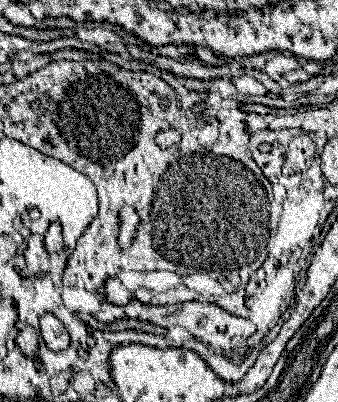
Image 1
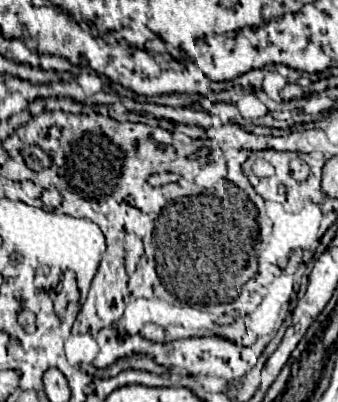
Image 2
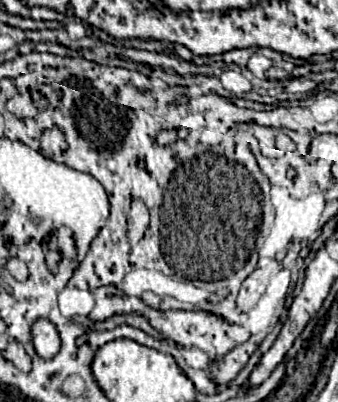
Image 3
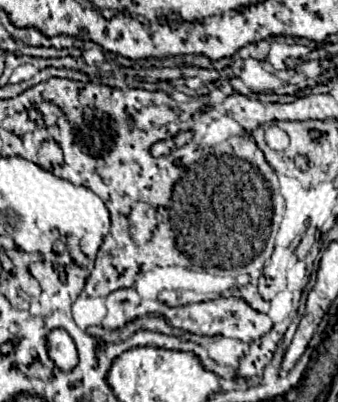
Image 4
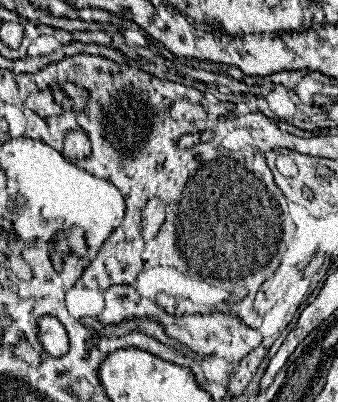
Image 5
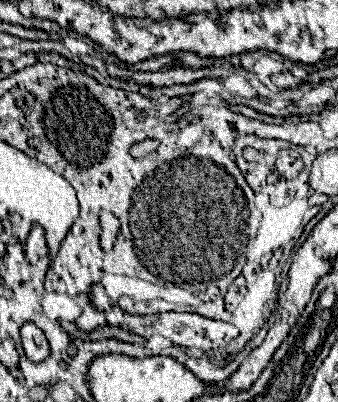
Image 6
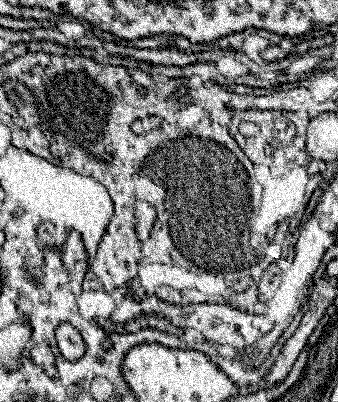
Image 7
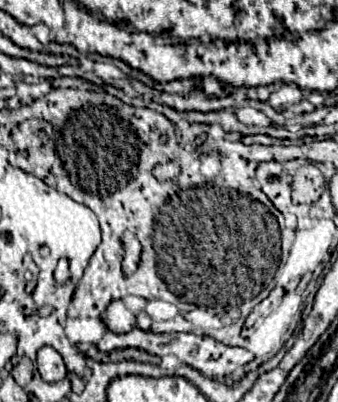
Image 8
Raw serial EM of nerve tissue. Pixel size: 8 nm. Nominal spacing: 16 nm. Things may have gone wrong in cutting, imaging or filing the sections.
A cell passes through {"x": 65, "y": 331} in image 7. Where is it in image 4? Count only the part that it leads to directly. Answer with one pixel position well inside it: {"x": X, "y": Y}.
{"x": 62, "y": 349}

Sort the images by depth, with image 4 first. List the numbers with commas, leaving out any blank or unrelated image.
4, 5, 3, 2, 7, 6, 1, 8

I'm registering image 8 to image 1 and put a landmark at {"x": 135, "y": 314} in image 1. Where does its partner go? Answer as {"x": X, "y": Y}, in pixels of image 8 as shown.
{"x": 135, "y": 342}

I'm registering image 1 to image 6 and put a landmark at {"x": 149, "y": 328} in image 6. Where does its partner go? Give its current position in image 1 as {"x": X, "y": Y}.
{"x": 172, "y": 318}

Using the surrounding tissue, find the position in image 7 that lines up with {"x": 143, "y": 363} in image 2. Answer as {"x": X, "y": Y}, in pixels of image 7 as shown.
{"x": 161, "y": 322}

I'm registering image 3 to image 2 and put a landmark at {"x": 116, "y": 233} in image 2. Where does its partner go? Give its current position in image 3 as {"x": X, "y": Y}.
{"x": 121, "y": 200}

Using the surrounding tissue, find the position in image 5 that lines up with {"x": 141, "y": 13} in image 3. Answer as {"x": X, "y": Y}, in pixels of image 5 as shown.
{"x": 200, "y": 36}

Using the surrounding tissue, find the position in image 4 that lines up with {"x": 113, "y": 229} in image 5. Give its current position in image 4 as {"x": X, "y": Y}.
{"x": 103, "y": 237}

